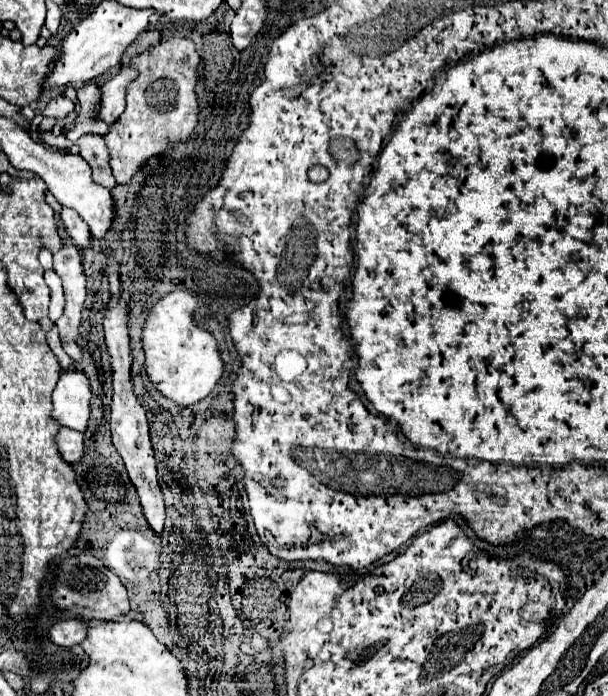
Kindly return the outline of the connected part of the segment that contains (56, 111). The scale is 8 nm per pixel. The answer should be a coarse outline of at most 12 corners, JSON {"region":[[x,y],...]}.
{"region":[[68,97],[48,101],[44,109],[46,117],[62,121],[74,103]]}

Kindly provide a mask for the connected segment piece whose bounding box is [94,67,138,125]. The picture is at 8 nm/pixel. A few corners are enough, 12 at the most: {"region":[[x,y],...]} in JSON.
{"region":[[122,67],[102,85],[94,121],[112,125],[126,105],[136,67]]}

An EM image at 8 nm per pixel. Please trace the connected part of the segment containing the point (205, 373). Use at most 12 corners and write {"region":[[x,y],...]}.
{"region":[[176,289],[142,327],[146,375],[180,407],[222,377],[194,321],[208,295]]}

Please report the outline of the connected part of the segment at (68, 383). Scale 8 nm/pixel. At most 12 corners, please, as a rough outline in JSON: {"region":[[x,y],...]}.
{"region":[[80,371],[60,375],[50,417],[86,431],[90,383]]}

